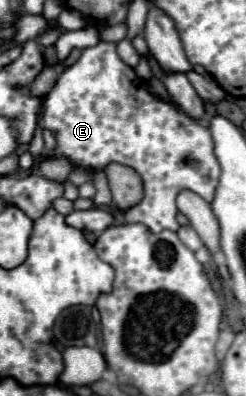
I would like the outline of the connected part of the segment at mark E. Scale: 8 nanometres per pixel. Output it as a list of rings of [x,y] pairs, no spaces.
[[[101,40],[97,46],[83,50],[81,58],[59,76],[55,88],[47,94],[45,116],[41,126],[53,130],[57,136],[57,148],[51,152],[55,158],[65,156],[77,166],[89,166],[95,170],[105,168],[113,160],[131,166],[141,174],[145,184],[145,198],[137,206],[125,212],[125,222],[141,222],[153,232],[177,230],[179,224],[175,220],[177,214],[175,198],[181,188],[189,188],[207,202],[213,202],[221,168],[213,152],[211,132],[209,128],[185,118],[171,104],[155,98],[149,92],[147,82],[141,82],[137,78],[133,68],[129,68],[117,56],[115,48],[117,48],[115,42]]]

